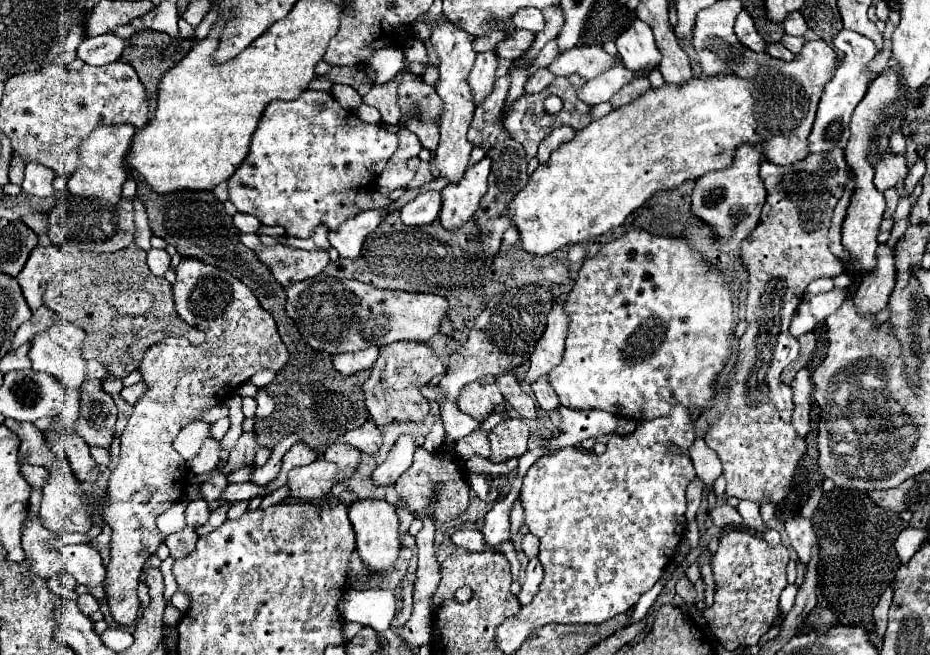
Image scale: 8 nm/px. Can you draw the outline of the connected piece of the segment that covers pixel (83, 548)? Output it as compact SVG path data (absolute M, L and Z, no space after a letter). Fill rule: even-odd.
M87 543L61 547L60 553L64 562L63 571L71 575L79 585L85 585L97 601L103 601L107 573L99 553Z

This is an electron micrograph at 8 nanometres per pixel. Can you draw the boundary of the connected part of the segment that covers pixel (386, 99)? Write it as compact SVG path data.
M399 79L387 83L387 87L373 87L371 95L363 97L363 103L379 109L383 123L389 123L389 125L397 125L399 123L397 83L399 83Z

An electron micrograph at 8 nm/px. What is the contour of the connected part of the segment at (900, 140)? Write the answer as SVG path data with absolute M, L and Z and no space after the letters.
M901 129L891 133L891 137L889 137L889 145L891 145L891 149L893 149L895 153L903 153L903 151L905 151L905 135L903 135Z

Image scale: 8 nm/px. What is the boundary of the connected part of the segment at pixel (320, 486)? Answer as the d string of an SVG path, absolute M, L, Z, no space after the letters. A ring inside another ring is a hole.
M323 457L305 467L291 469L287 477L287 487L289 487L287 499L315 501L327 497L337 483L335 481L337 471L339 467L335 463L327 463Z

